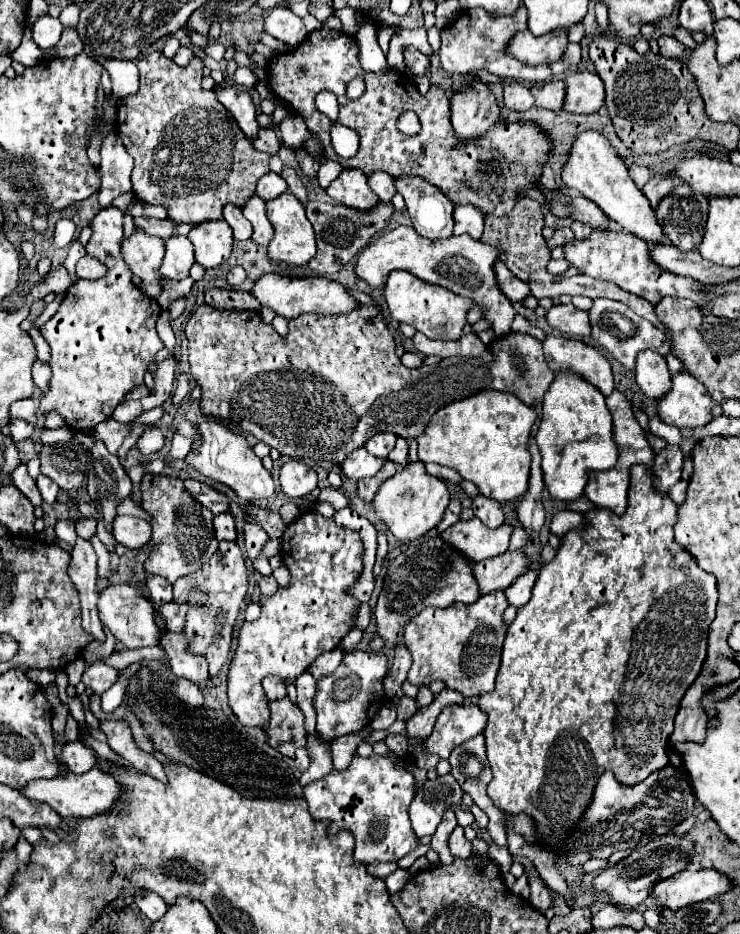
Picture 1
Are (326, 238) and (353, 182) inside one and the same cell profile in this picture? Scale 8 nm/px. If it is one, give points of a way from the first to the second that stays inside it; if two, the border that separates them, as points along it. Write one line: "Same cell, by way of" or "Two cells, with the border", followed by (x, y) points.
Two cells, with the border (336, 203), (342, 204), (344, 207), (352, 208), (353, 210), (359, 212), (374, 211), (374, 209), (378, 207), (380, 203)

